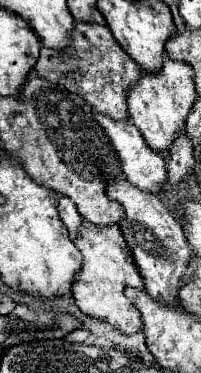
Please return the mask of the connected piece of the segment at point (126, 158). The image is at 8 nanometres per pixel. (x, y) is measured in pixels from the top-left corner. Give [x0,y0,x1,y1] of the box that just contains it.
[93,110,167,192]

